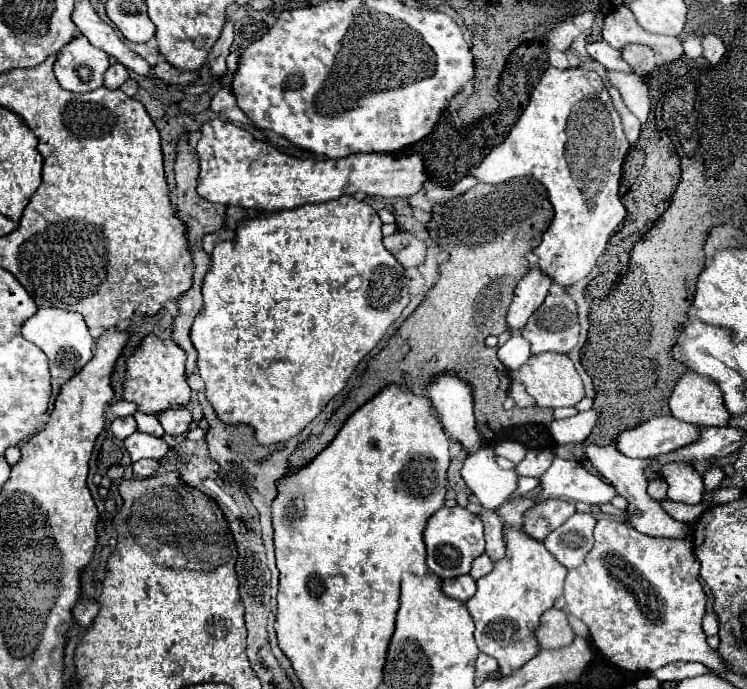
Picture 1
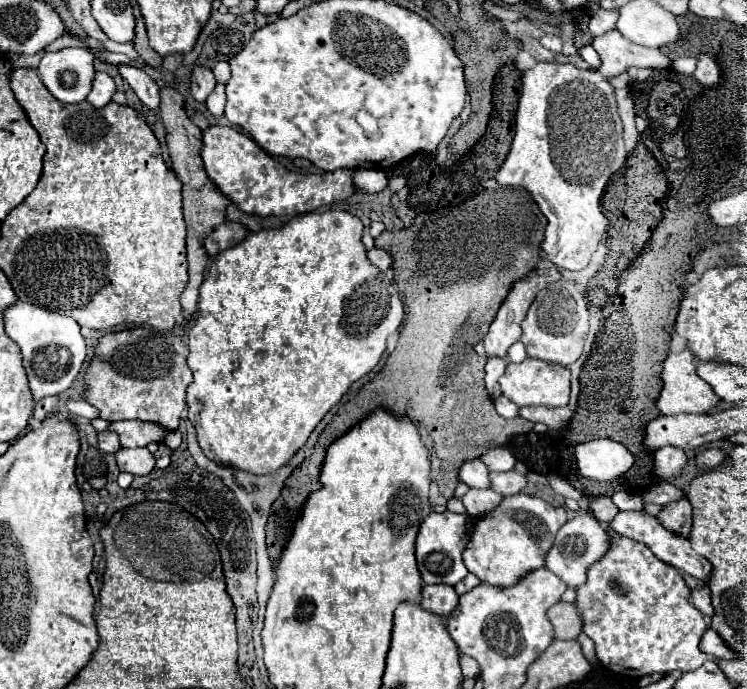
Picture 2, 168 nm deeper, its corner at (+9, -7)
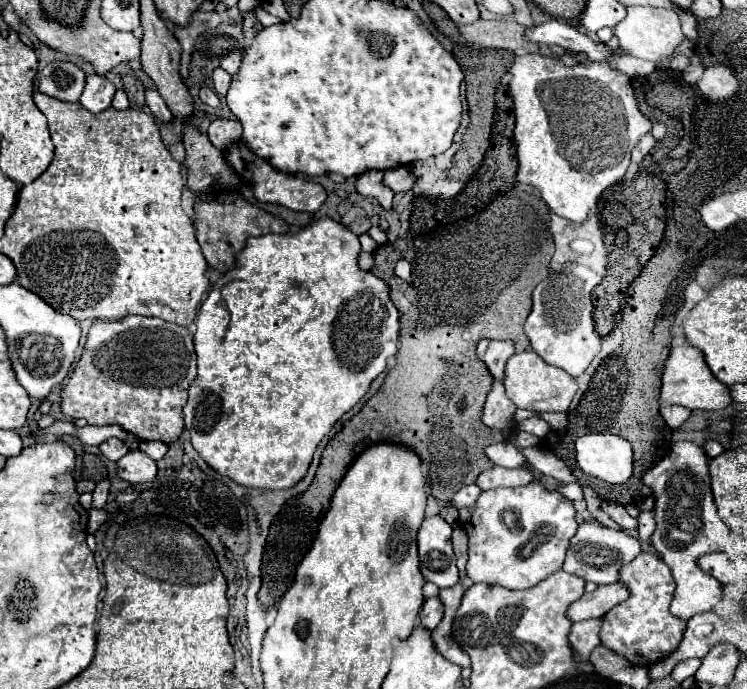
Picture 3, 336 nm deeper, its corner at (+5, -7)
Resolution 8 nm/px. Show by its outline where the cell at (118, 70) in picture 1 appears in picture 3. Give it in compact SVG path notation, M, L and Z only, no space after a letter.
M88 75L86 87L80 95L80 105L90 113L100 113L110 107L116 87L102 75Z

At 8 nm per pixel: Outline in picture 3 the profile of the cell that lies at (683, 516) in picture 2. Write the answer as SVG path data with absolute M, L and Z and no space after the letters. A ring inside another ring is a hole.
M676 441L672 449L662 457L662 461L644 473L642 483L652 489L656 505L660 505L660 527L658 535L652 537L652 545L660 553L660 559L670 567L672 577L676 581L676 591L670 609L672 615L688 621L696 613L714 609L714 605L720 601L720 583L698 567L698 559L702 555L722 551L730 537L728 527L716 513L706 453L692 441ZM668 529L676 531L674 543L670 543L666 535Z

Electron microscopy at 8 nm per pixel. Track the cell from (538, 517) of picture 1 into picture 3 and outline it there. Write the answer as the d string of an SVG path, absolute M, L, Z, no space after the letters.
M532 481L514 489L492 489L482 491L476 505L460 511L460 527L468 535L468 563L466 571L474 583L500 585L506 589L528 589L538 585L548 575L562 569L568 543L576 533L576 511L572 501L562 497L558 491L548 491L542 483Z

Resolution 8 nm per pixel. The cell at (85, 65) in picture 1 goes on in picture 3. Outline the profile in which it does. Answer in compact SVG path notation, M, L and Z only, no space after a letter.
M52 61L38 73L38 91L60 99L60 101L78 101L84 89L86 75L80 67L70 61Z

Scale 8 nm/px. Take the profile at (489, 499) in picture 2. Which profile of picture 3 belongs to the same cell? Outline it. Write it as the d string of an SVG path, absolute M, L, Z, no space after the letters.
M468 485L468 487L462 487L462 489L452 497L452 501L450 501L450 503L452 503L456 509L470 507L470 505L474 505L474 503L476 503L478 495L480 495L480 489L478 489L476 485Z

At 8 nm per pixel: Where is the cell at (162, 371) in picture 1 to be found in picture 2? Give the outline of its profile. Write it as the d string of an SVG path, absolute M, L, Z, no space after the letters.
M148 327L108 333L100 337L96 355L86 373L88 403L108 421L154 421L174 431L186 405L186 387L192 381L186 357L188 345L182 335L158 333Z

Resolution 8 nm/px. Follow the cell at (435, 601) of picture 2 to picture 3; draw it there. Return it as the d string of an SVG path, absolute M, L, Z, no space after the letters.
M438 597L426 599L424 607L422 607L422 613L420 613L420 623L426 629L434 631L438 627L438 623L442 621L442 617L444 617L444 605L442 605L442 601Z

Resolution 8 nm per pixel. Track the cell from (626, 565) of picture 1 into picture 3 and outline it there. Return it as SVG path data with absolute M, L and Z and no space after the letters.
M644 551L620 569L620 581L628 585L630 597L604 615L600 633L602 643L620 655L626 655L634 665L654 665L660 657L678 649L686 631L686 621L670 613L670 601L676 587L672 573L656 553Z

